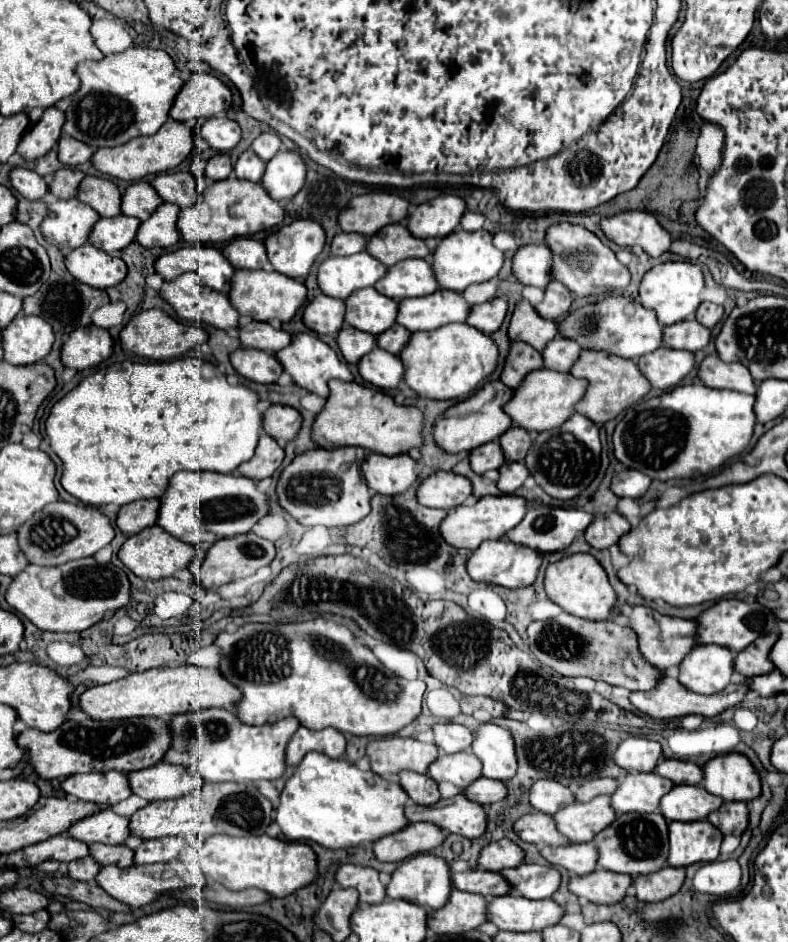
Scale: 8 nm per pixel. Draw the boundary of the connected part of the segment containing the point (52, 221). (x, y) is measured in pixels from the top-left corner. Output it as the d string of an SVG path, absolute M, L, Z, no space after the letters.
M60 199L48 205L48 213L40 223L40 231L50 245L70 251L88 243L90 229L98 219L100 217L94 213L94 209L90 209L90 205L82 205L78 199Z

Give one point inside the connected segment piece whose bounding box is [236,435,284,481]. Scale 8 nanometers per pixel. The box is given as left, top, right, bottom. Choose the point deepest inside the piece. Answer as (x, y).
(269, 455)

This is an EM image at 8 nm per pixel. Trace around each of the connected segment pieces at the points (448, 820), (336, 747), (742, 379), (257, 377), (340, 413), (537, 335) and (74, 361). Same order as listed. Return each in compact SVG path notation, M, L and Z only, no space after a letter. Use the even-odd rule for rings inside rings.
M458 793L450 799L446 799L446 807L432 805L432 807L420 807L420 805L408 805L406 817L410 823L418 821L432 821L446 833L464 835L468 839L480 837L486 831L486 811L482 805L470 801L464 793Z
M300 727L286 747L286 763L298 765L310 751L318 751L332 759L340 759L344 757L346 751L346 737L330 727L320 731L310 731L306 727Z
M706 355L698 367L698 377L706 387L732 389L754 395L756 383L742 363L724 363L718 355Z
M236 349L230 353L232 367L254 383L276 383L282 373L282 365L274 355L258 349Z
M328 381L330 395L312 425L312 441L324 449L358 445L382 455L396 455L422 443L422 413L416 407L396 405L388 393L354 381Z
M520 299L516 303L508 325L508 337L512 341L526 341L534 349L542 351L544 345L556 335L558 335L558 329L554 321L542 319L526 299Z
M90 325L74 329L62 345L60 361L76 371L100 365L112 355L112 337L106 329Z

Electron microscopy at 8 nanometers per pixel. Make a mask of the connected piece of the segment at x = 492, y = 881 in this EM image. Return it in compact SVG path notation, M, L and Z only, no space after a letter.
M470 871L470 873L452 873L454 887L460 891L480 893L484 897L498 897L512 893L512 885L492 871Z

